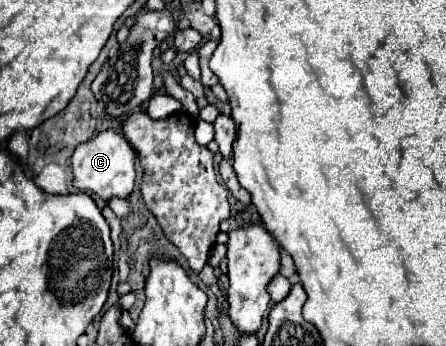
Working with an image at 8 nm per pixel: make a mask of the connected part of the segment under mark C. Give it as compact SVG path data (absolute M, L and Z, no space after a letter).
M114 129L102 131L96 137L92 137L90 141L82 143L76 147L74 155L72 155L72 185L78 191L90 191L96 193L100 199L110 201L114 197L128 197L134 189L134 179L136 179L136 171L134 171L134 163L136 163L136 151L132 149L132 145Z

